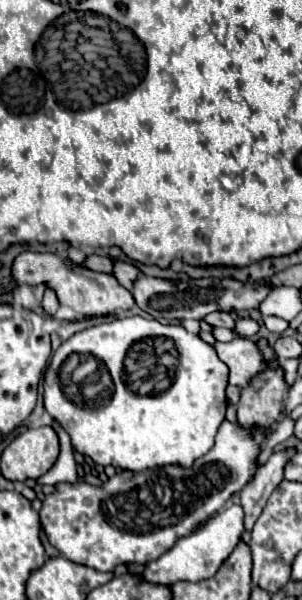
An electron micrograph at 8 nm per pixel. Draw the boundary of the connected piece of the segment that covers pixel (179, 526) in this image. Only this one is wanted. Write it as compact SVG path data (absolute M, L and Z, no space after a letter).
M223 420L213 448L201 456L201 460L193 462L193 468L161 468L161 472L145 470L145 472L129 472L123 470L111 476L101 486L91 486L87 482L61 482L55 484L55 492L43 500L43 508L39 510L41 528L51 542L53 548L61 552L71 562L95 568L99 572L113 572L117 564L139 562L147 564L157 560L163 552L167 552L181 536L191 534L199 524L217 514L233 494L241 492L241 488L255 476L257 456L265 448L265 440L269 436L269 428L261 428L253 424L251 428L241 428L239 422Z

